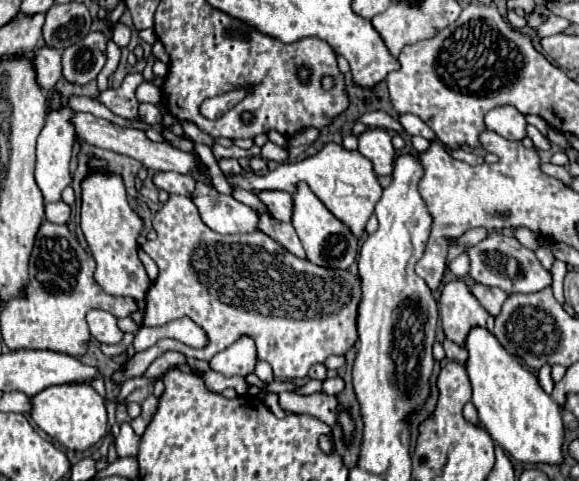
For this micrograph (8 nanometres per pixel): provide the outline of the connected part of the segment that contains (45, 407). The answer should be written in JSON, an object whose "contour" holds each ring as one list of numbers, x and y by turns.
{"contour":[[66,384,42,390,32,396,32,418,50,438,76,452,92,448,108,430,106,400,90,384]]}

